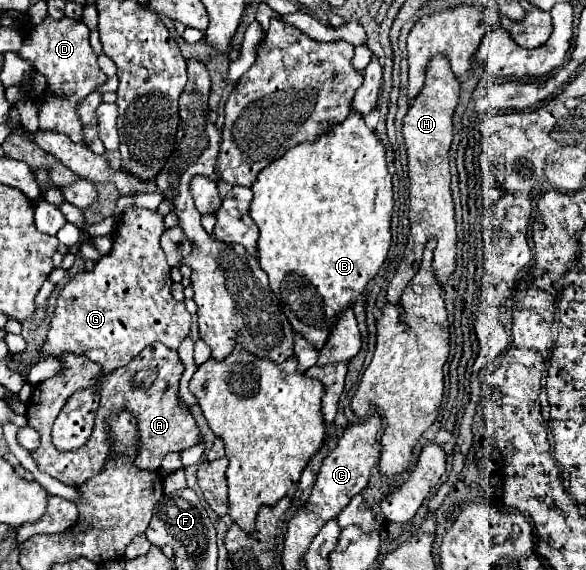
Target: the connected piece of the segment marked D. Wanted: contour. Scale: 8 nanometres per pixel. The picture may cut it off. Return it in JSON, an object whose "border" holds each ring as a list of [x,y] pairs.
{"border":[[[47,16],[43,24],[31,26],[25,32],[19,56],[31,60],[33,68],[47,78],[47,92],[35,100],[39,108],[39,128],[67,134],[73,142],[83,142],[77,104],[107,80],[97,64],[97,54],[89,44],[89,28],[83,22],[71,18],[57,22]]]}

